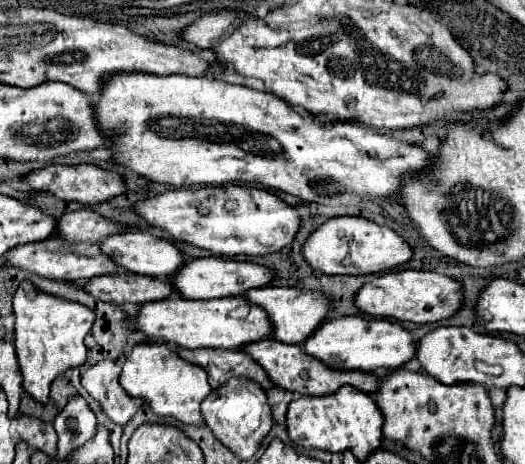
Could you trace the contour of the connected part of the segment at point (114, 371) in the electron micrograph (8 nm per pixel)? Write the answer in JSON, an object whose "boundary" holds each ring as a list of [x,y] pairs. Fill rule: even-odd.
{"boundary":[[[101,360],[99,364],[91,366],[83,378],[83,388],[101,404],[103,412],[117,424],[125,424],[143,404],[141,398],[129,396],[121,384],[121,362],[117,360]]]}

